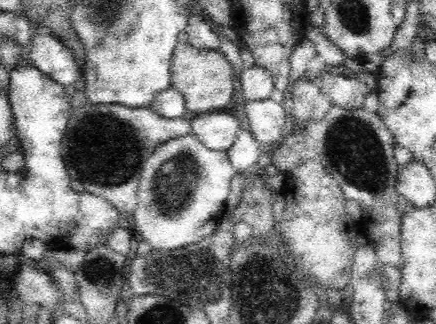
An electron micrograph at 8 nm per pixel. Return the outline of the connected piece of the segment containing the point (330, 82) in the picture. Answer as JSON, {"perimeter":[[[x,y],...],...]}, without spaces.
{"perimeter":[[[326,73],[326,79],[321,79],[321,83],[324,87],[323,92],[327,93],[331,103],[352,111],[362,109],[362,101],[369,92],[366,83],[360,83],[355,78],[344,79],[340,75],[330,73]]]}

